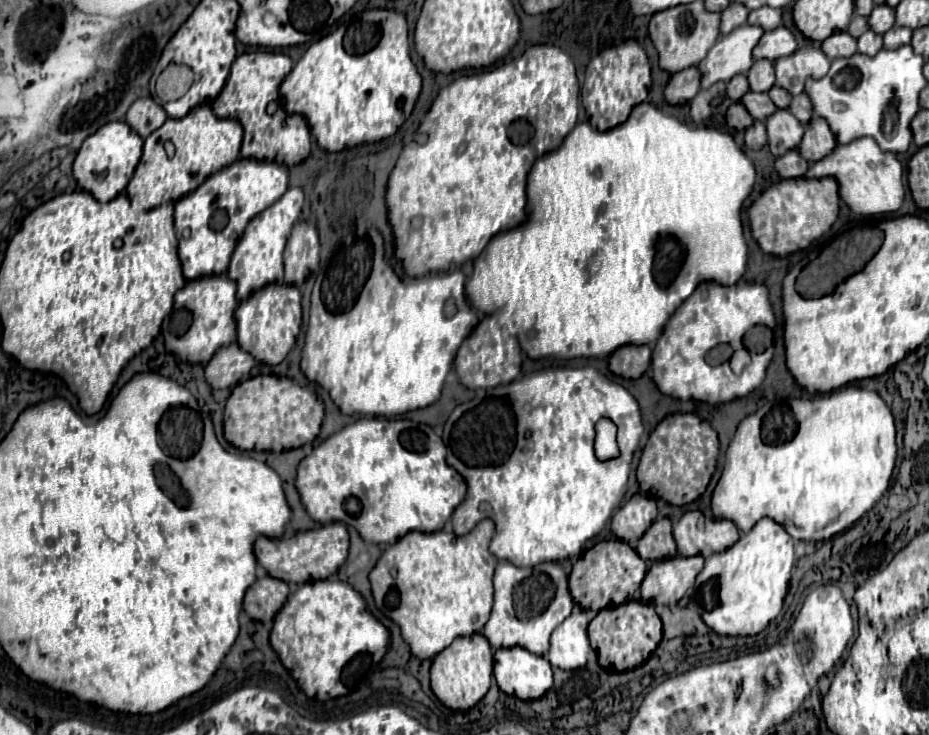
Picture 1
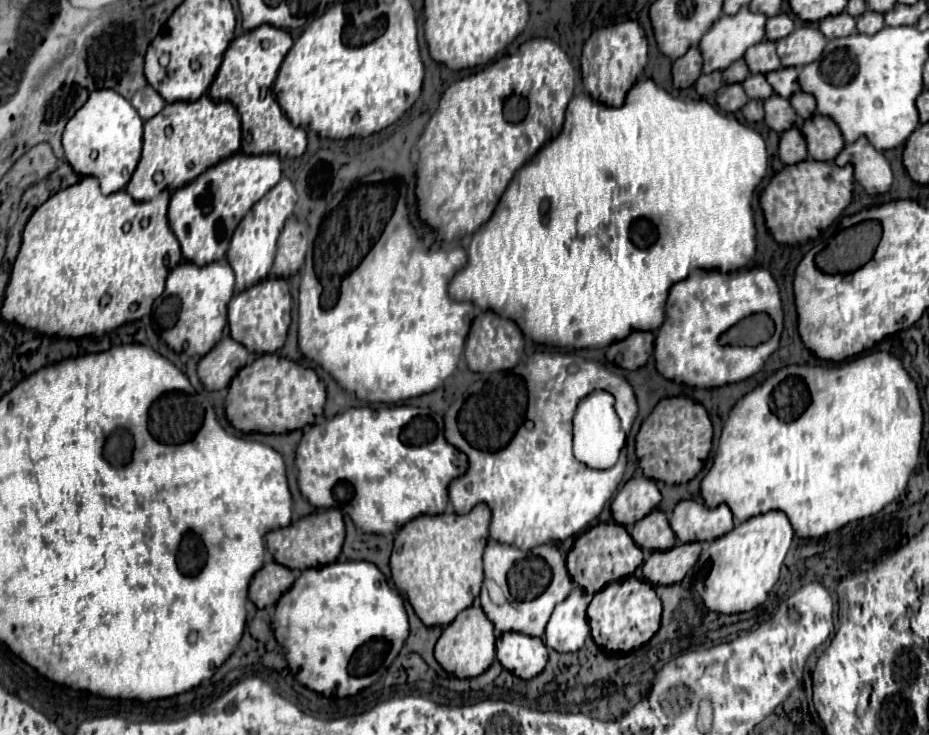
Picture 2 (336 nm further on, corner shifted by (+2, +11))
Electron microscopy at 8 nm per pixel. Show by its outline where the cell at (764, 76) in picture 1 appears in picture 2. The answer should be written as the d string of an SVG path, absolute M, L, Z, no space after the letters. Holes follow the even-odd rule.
M768 39L752 45L744 53L744 61L748 63L750 73L770 73L774 69L780 69L780 59L776 55L776 43Z

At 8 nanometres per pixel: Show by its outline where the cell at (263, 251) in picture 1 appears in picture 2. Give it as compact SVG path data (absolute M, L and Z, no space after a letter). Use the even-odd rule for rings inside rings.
M282 177L280 183L276 183L248 213L246 217L240 221L240 225L236 227L232 241L230 241L230 249L226 253L228 263L232 265L234 273L236 273L236 293L256 285L258 281L266 279L270 273L270 267L274 263L274 253L276 253L276 241L278 235L284 227L284 221L292 215L294 205L296 205L296 191L290 179Z

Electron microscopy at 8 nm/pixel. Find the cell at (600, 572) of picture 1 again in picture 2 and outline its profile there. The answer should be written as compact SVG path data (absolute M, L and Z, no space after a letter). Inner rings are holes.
M598 523L590 531L584 531L576 539L576 543L570 551L570 557L574 559L574 565L568 573L570 573L572 581L578 583L578 587L584 589L584 593L588 593L588 595L598 593L612 581L630 577L642 563L640 547L632 541L632 537L626 533L626 529L616 523Z

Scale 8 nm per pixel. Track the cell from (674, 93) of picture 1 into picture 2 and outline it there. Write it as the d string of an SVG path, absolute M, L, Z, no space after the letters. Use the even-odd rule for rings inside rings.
M690 47L686 55L674 61L672 67L672 77L674 77L674 87L684 89L696 83L696 79L702 75L702 57L698 47Z

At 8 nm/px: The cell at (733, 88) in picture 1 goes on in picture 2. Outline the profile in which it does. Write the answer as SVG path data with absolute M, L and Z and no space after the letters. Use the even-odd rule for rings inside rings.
M744 59L732 63L728 69L722 71L724 83L742 83L742 81L748 77L748 73L750 73L750 71L748 71L748 65L746 65Z

